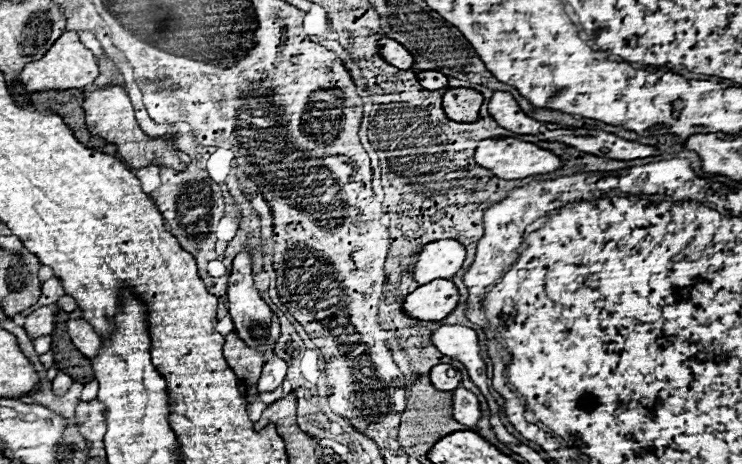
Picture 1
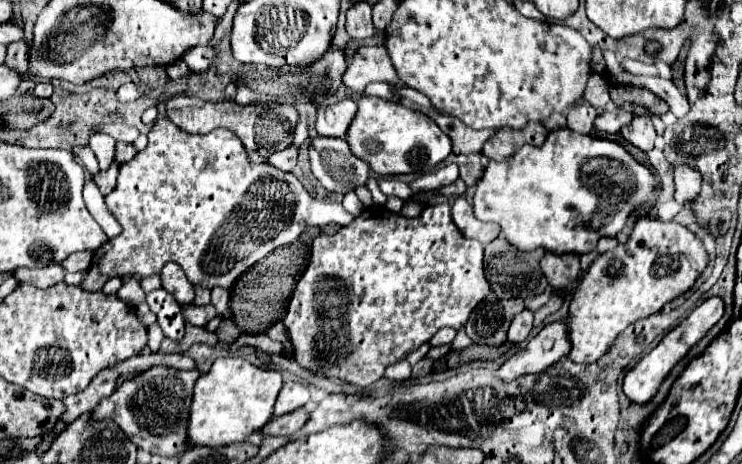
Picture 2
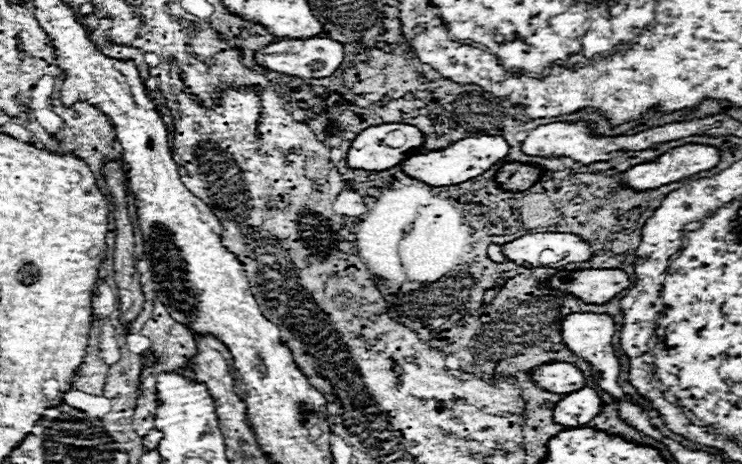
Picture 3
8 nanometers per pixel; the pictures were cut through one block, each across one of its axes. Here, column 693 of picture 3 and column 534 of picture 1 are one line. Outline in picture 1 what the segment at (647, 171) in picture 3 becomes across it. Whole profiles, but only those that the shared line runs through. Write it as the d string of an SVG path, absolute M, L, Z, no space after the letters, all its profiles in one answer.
M488 138L476 148L476 162L504 180L550 174L562 168L562 158L550 150L516 138Z

